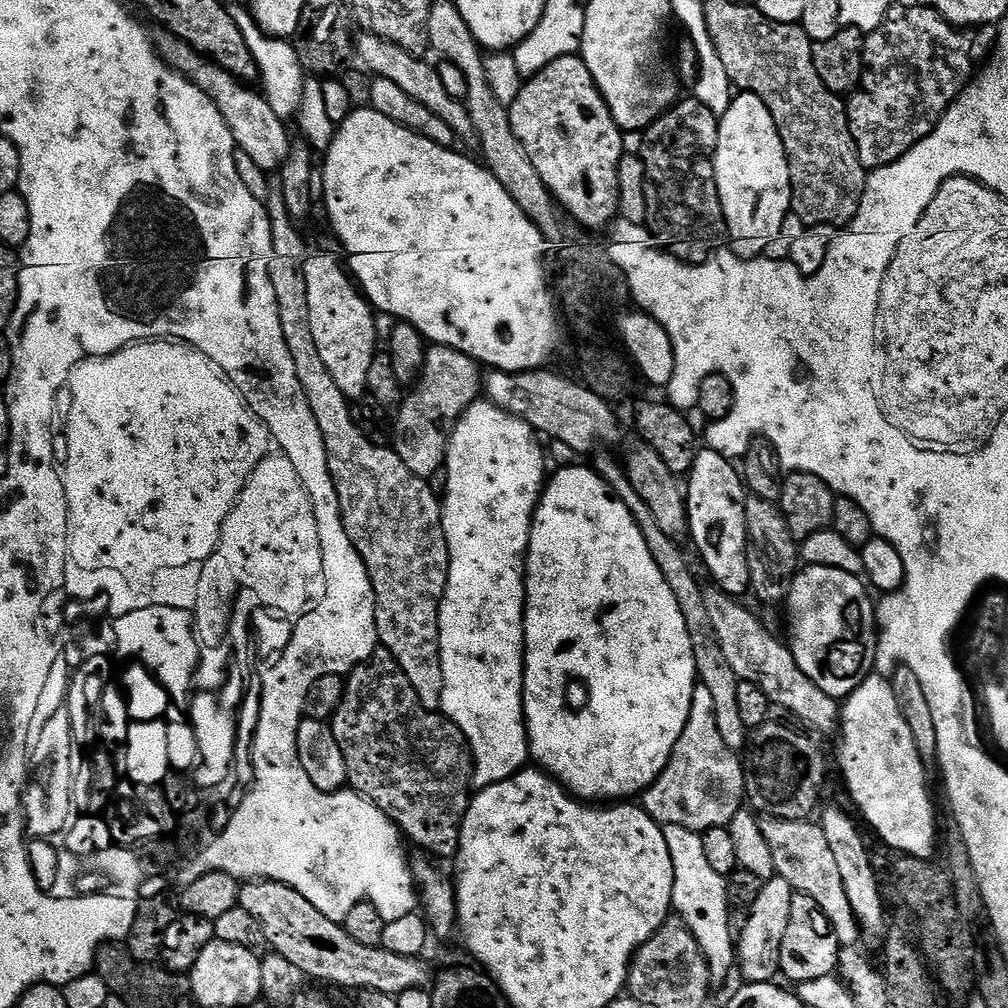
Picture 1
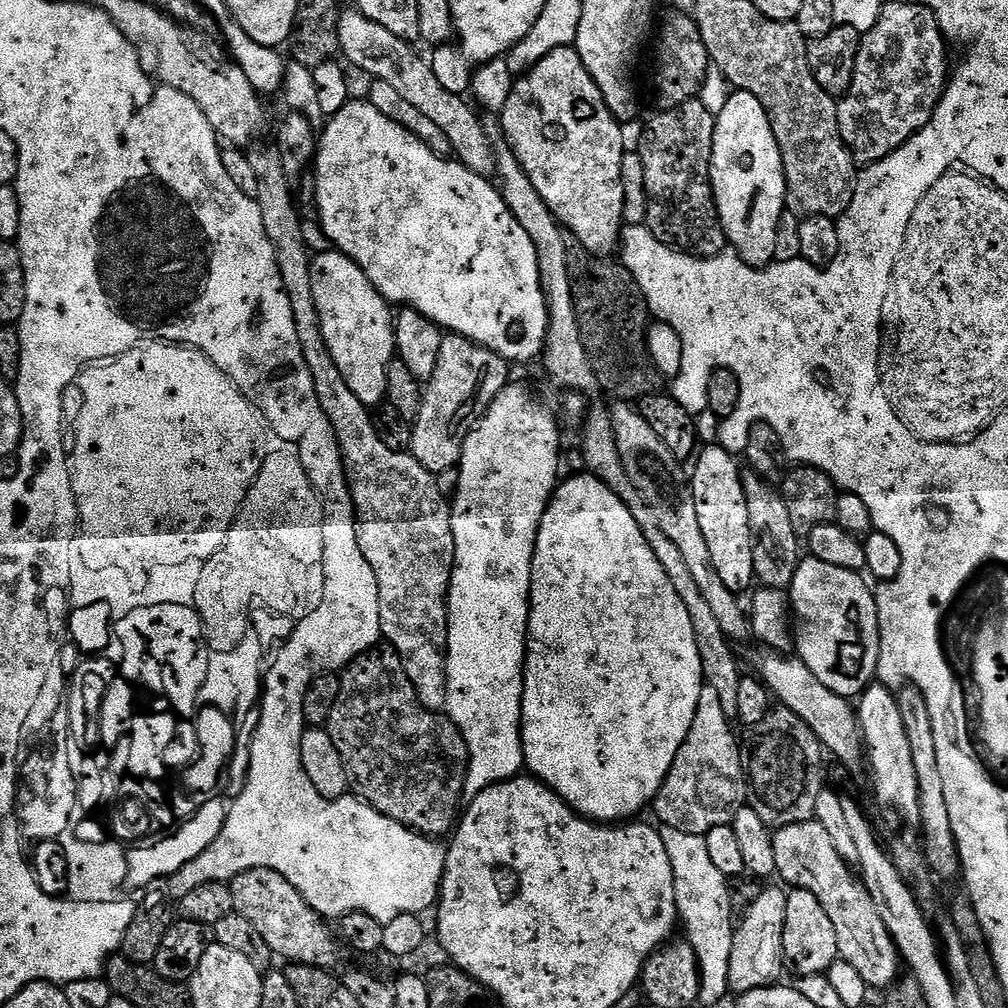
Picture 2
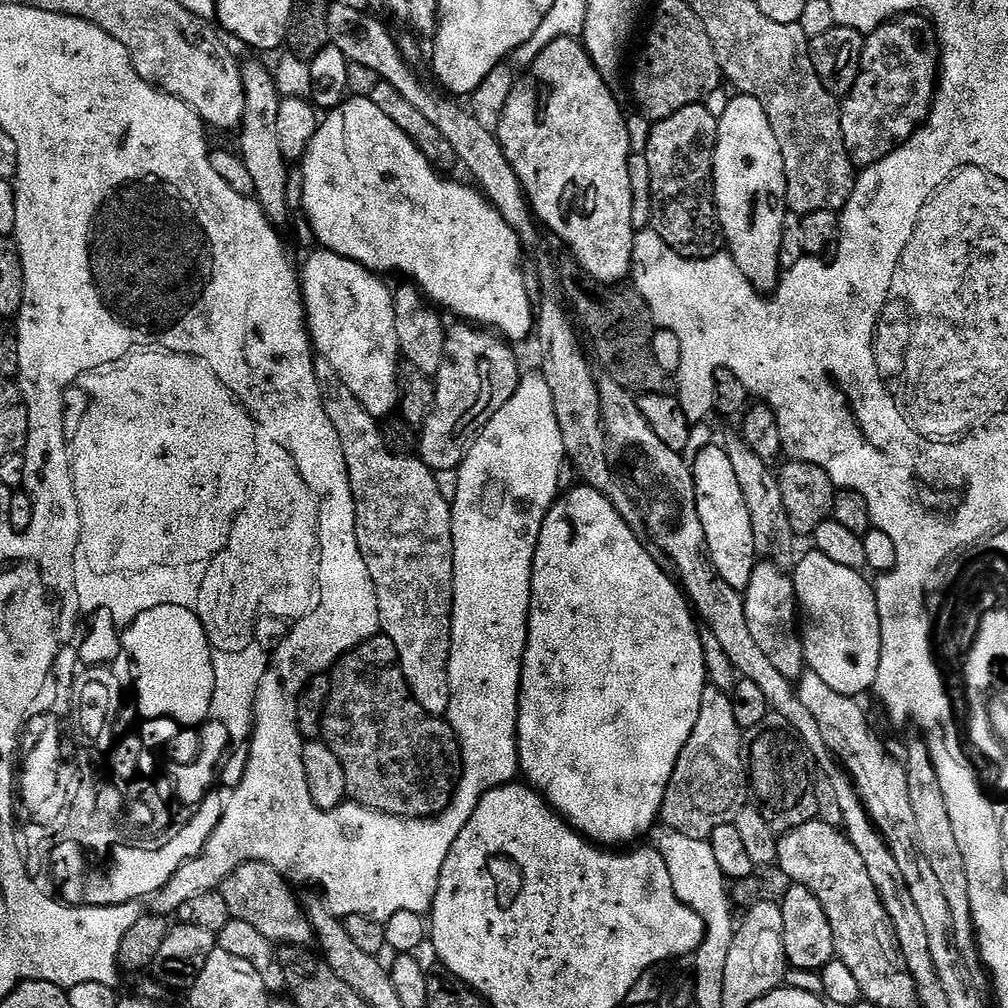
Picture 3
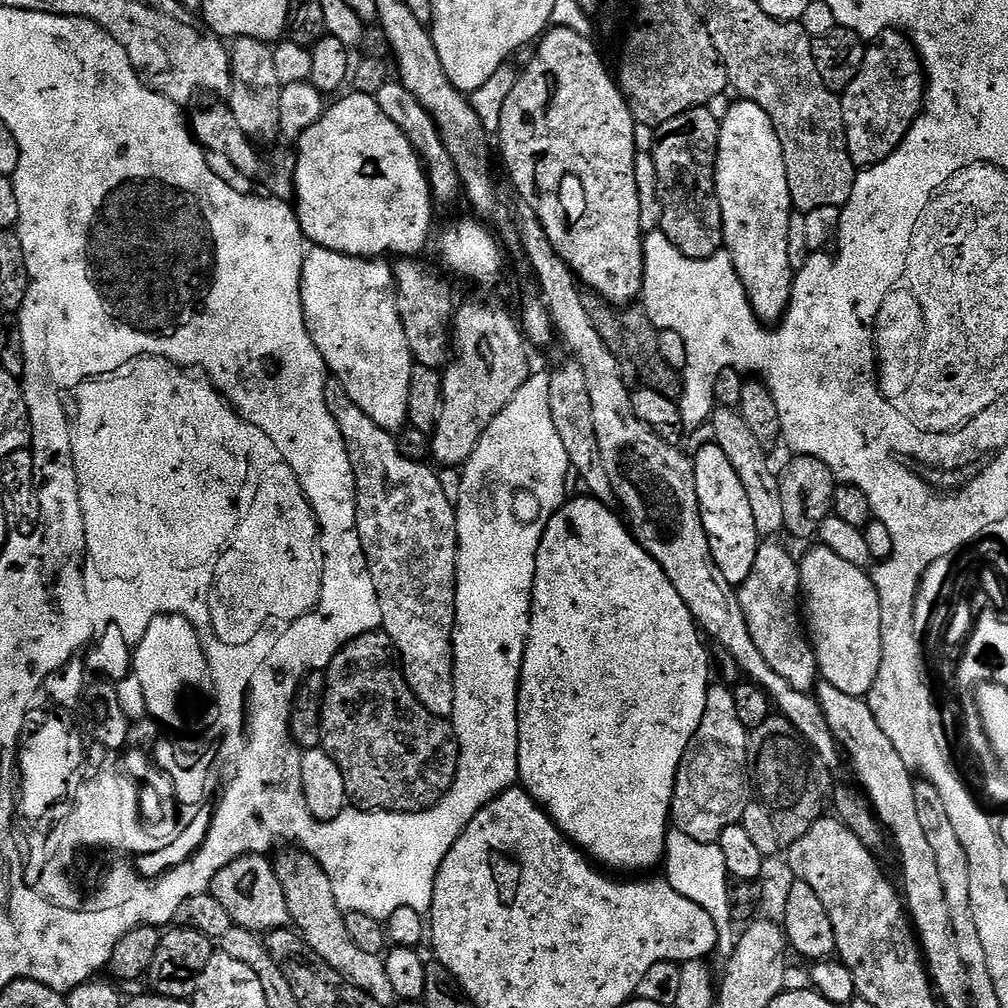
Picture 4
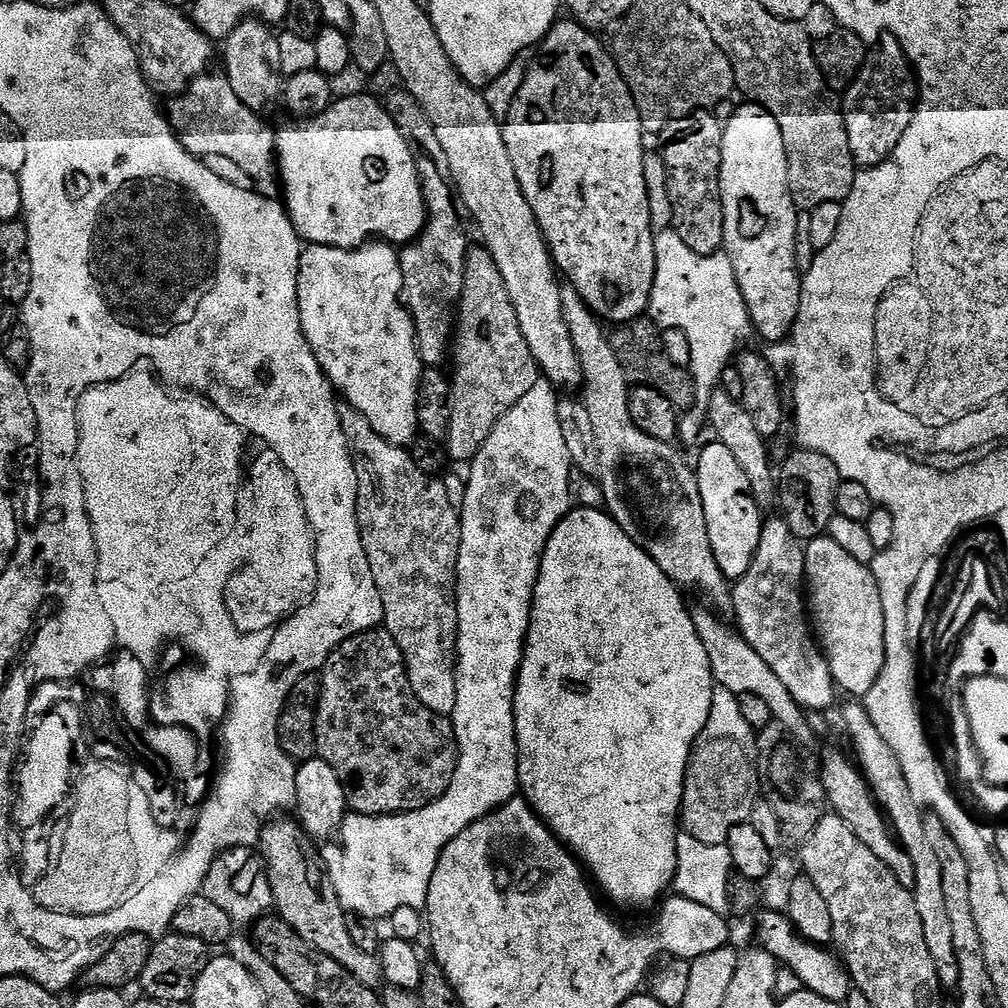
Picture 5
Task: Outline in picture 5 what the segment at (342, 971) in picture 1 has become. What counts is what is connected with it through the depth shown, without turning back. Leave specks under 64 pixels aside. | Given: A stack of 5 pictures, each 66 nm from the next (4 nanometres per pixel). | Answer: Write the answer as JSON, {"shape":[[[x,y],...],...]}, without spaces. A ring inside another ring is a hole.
{"shape":[[[231,848],[216,857],[214,866],[210,866],[210,874],[206,874],[202,895],[214,902],[226,914],[230,914],[233,925],[255,925],[256,921],[273,911],[272,887],[264,858],[259,851],[251,848]]]}

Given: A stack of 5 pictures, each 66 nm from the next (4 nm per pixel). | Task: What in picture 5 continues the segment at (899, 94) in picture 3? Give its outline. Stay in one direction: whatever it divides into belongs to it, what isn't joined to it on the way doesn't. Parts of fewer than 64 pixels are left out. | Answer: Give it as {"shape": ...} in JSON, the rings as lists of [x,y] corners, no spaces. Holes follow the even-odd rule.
{"shape":[[[887,34],[881,36],[864,59],[862,70],[858,70],[854,82],[842,96],[846,138],[857,169],[877,168],[890,159],[898,142],[902,142],[902,134],[906,134],[906,126],[910,126],[917,99],[916,73],[912,71],[904,47],[898,38]]]}

